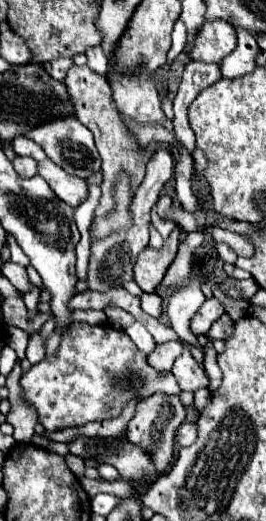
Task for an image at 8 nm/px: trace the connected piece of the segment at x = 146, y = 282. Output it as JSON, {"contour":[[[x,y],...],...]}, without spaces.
{"contour":[[[173,230],[171,236],[165,240],[163,248],[155,250],[151,246],[147,246],[137,262],[135,262],[135,276],[133,280],[139,282],[139,288],[143,292],[155,292],[157,286],[161,284],[167,268],[171,266],[171,262],[175,260],[177,256],[177,244],[179,244],[179,232]]]}

